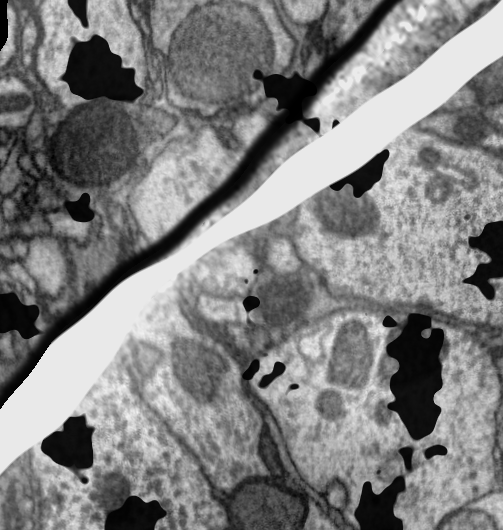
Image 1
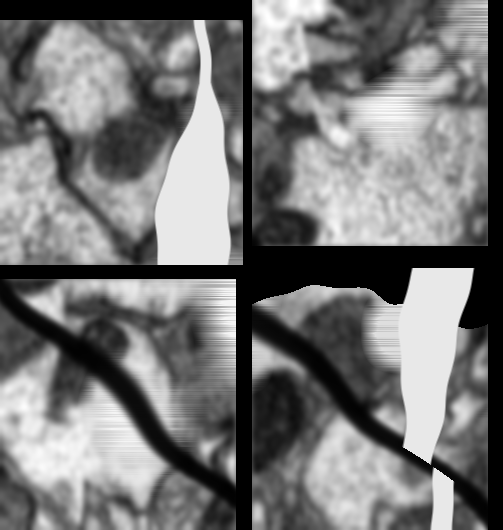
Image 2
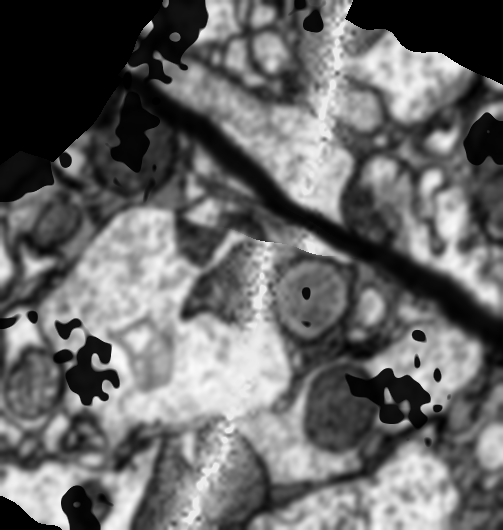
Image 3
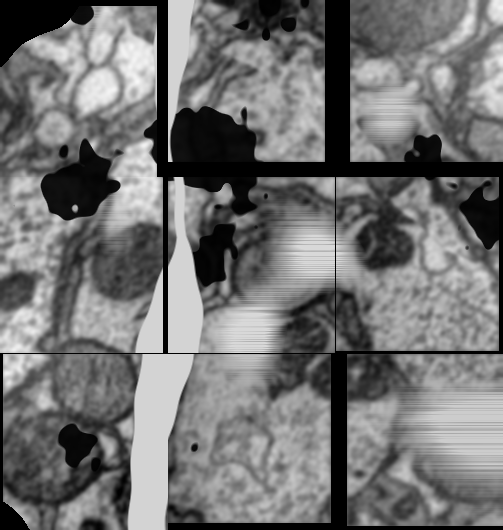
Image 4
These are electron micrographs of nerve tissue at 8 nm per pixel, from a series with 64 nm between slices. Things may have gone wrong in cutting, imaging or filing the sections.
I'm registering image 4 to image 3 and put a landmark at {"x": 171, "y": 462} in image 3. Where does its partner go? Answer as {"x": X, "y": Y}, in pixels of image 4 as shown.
{"x": 109, "y": 448}

